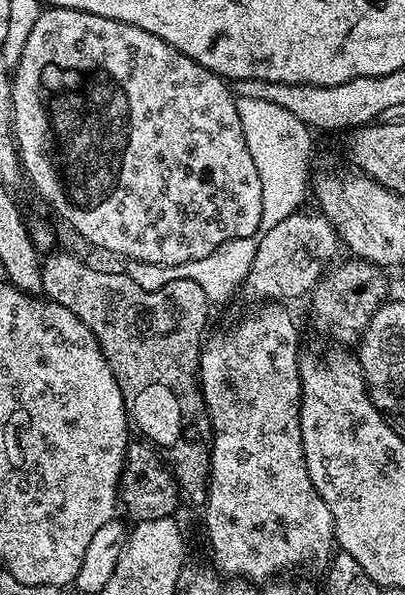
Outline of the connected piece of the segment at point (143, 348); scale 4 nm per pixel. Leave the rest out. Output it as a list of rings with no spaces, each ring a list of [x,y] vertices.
[[[57,252],[42,260],[41,295],[49,303],[72,310],[72,314],[92,330],[116,378],[116,386],[120,386],[133,427],[142,431],[146,435],[143,437],[160,450],[167,468],[178,479],[179,493],[198,506],[205,505],[206,490],[210,487],[210,446],[214,442],[214,432],[210,428],[210,411],[202,397],[198,361],[207,335],[206,315],[212,309],[211,301],[206,299],[201,286],[191,280],[173,280],[153,292],[144,290],[125,271],[101,272],[70,252]]]

